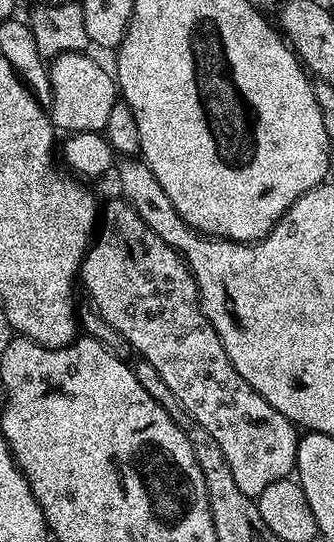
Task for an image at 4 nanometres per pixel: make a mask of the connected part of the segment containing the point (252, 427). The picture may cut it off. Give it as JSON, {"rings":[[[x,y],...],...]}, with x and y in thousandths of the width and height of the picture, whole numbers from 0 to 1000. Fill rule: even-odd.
{"rings":[[[371,369],[347,371],[317,376],[314,404],[305,410],[299,404],[296,423],[287,426],[284,437],[269,445],[263,461],[254,463],[254,478],[243,482],[243,496],[237,500],[240,526],[249,524],[266,533],[266,550],[290,563],[287,577],[296,585],[365,624],[368,631],[377,631],[413,653],[407,659],[419,666],[452,672],[452,679],[464,679],[464,686],[476,686],[488,708],[500,708],[500,716],[512,716],[512,723],[530,732],[536,747],[578,769],[587,784],[608,788],[632,803],[644,812],[644,819],[656,819],[656,827],[668,834],[668,849],[680,849],[680,863],[692,863],[692,878],[698,880],[704,900],[716,900],[716,908],[728,908],[740,917],[769,923],[793,900],[808,899],[823,887],[862,884],[880,873],[889,856],[892,788],[880,786],[871,775],[859,775],[859,768],[847,768],[847,760],[811,753],[811,745],[799,745],[799,738],[787,738],[787,731],[775,731],[775,723],[763,723],[763,716],[751,716],[751,708],[740,708],[740,701],[728,701],[728,694],[716,694],[716,686],[704,686],[692,664],[674,655],[674,648],[662,644],[662,629],[644,613],[644,605],[632,605],[620,583],[602,572],[602,550],[590,542],[590,520],[578,515],[578,506],[566,500],[563,491],[554,489],[554,478],[530,463],[509,458],[401,391],[398,382],[383,373]]]}

